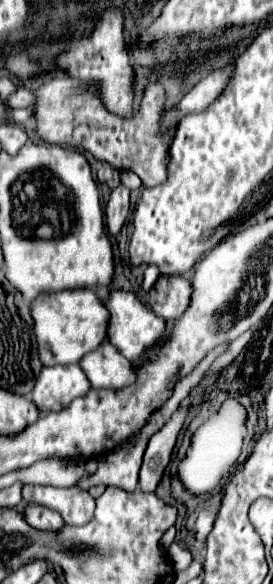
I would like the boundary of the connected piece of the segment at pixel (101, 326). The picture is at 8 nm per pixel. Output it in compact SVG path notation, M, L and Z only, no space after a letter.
M93 288L41 294L31 306L31 316L35 320L39 358L45 366L77 364L85 354L95 350L107 336L109 312Z

